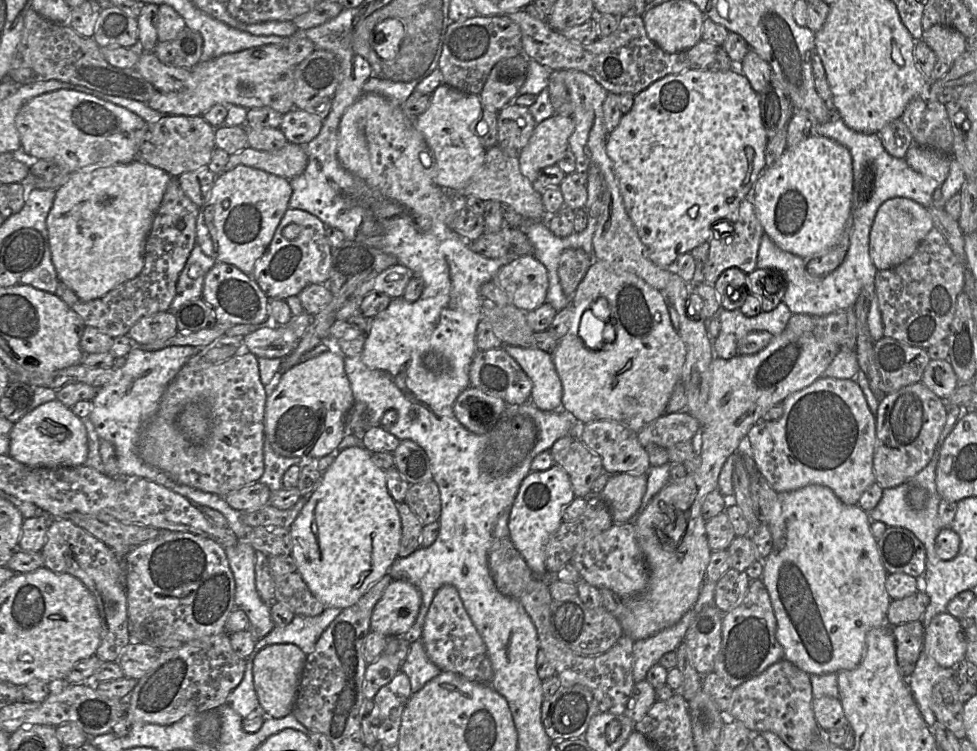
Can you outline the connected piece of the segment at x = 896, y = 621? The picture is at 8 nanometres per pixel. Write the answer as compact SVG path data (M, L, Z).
M924 590L902 599L892 600L887 612L887 624L891 627L921 620L930 598Z

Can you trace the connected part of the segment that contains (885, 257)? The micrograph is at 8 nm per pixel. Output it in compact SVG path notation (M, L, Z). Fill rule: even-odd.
M894 197L883 202L877 210L869 235L869 254L876 269L889 269L910 258L932 227L928 209L912 199Z

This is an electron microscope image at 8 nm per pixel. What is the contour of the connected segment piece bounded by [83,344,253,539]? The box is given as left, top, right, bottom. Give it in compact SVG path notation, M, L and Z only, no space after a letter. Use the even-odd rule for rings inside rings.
M213 344L208 346L169 346L156 351L146 351L140 346L134 346L126 356L125 365L121 368L122 377L116 383L97 389L98 391L92 400L93 409L89 416L83 419L88 437L88 457L85 465L98 472L104 472L100 444L101 440L107 440L114 445L121 475L138 476L151 480L186 497L198 507L209 507L219 511L226 518L228 527L236 537L243 539L253 530L253 527L242 521L243 512L231 508L224 497L220 495L176 483L160 469L146 463L139 453L142 432L157 413L168 384L189 359L202 350L202 347L213 348Z

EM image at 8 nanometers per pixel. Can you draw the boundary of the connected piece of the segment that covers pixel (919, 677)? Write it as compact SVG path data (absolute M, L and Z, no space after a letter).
M924 650L912 674L907 678L912 695L928 727L932 728L936 718L931 709L933 687L941 680L955 676L955 668L943 668Z

